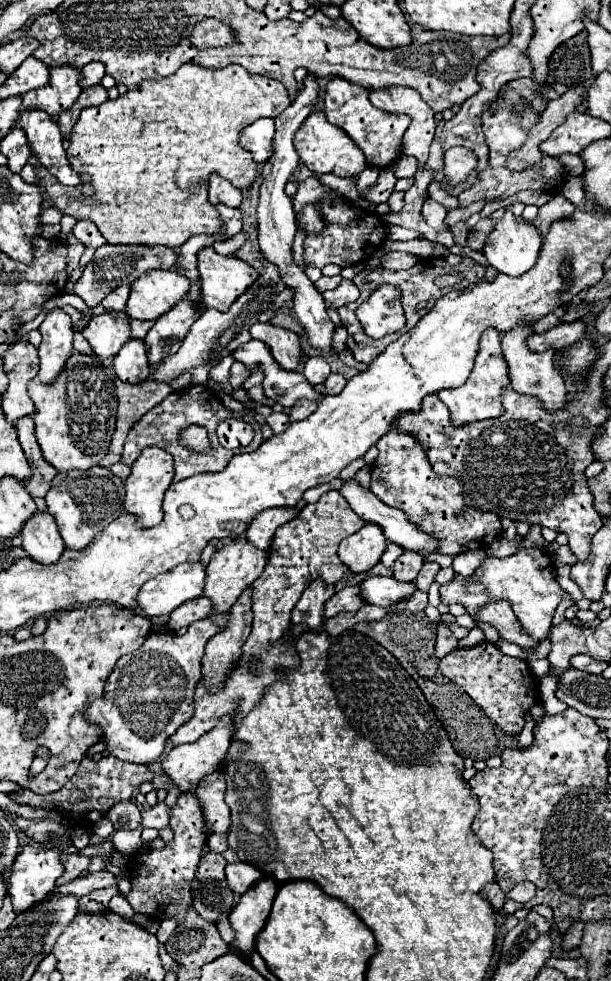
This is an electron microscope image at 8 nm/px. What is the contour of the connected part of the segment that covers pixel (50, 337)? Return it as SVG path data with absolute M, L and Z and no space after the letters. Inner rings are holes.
M56 308L46 316L46 320L40 326L40 332L42 332L42 344L38 348L40 352L38 380L42 384L50 384L62 372L62 366L72 356L72 338L74 338L72 320L66 312Z

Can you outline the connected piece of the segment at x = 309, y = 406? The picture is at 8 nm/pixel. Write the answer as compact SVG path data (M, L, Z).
M302 400L302 402L296 402L292 412L290 412L290 422L294 420L304 420L308 418L314 410L318 408L318 402L310 402L310 400Z

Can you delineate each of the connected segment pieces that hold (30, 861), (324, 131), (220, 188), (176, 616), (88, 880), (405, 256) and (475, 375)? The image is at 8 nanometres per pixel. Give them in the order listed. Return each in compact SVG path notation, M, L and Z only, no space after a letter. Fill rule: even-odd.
M22 848L8 880L14 912L22 914L22 910L44 902L56 890L56 880L62 872L64 866L60 864L58 848Z
M312 112L300 126L300 130L294 136L296 152L300 154L302 162L314 172L314 174L336 174L342 178L356 178L368 164L364 160L362 150L350 140L350 136L344 134L344 130L332 126L324 112Z
M218 174L210 176L210 188L208 190L210 190L210 204L214 204L214 206L222 202L230 208L238 208L242 202L242 192Z
M206 596L202 598L194 598L194 600L188 600L186 604L178 606L172 614L170 614L170 620L168 620L168 626L170 630L178 630L182 626L190 626L202 618L208 618L212 614L212 606L210 606L210 600Z
M104 870L104 872L88 872L84 876L76 878L74 882L58 886L58 890L60 890L60 894L74 894L76 898L82 898L82 896L90 894L93 890L108 888L112 884L116 884L114 874L108 872L108 870Z
M388 252L382 258L382 268L386 270L406 270L412 268L418 262L418 258L414 254L408 252Z
M488 328L482 334L480 350L476 356L476 366L474 366L468 382L460 388L440 390L438 398L448 406L452 424L462 426L462 424L470 424L470 422L478 422L478 420L486 420L486 418L496 418L498 414L502 414L502 398L500 396L502 396L502 390L508 386L510 386L510 378L508 378L508 370L506 370L506 360L502 358L500 336L494 328Z

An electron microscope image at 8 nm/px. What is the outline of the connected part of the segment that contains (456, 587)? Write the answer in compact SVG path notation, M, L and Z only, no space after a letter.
M522 548L520 552L508 556L508 558L494 558L488 556L472 576L462 578L462 576L454 576L452 582L442 584L440 586L440 600L442 604L462 604L468 614L474 618L476 626L486 634L488 642L498 642L500 634L494 630L494 626L476 620L476 614L482 606L486 606L488 602L494 600L506 600L510 602L516 618L520 620L522 628L532 636L532 638L546 638L548 628L552 624L552 616L556 606L562 600L564 590L560 588L560 584L554 578L554 562L550 558L550 554L542 548Z

